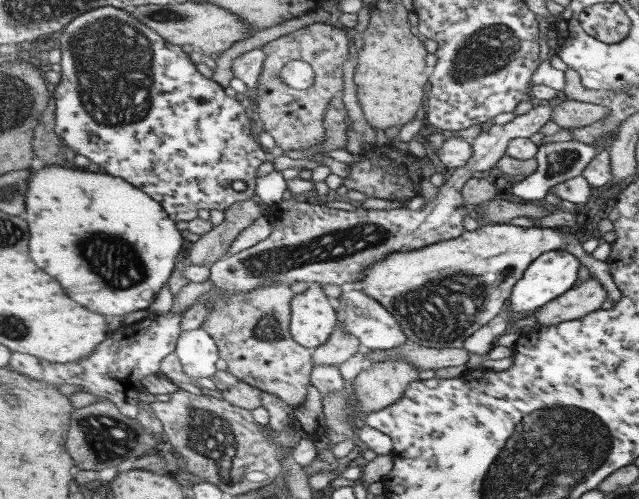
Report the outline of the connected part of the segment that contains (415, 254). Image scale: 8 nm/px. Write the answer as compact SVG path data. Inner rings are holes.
M491 223L482 224L481 227L473 231L465 231L457 239L441 241L415 251L407 251L407 253L393 253L389 257L385 257L383 261L371 265L369 269L365 269L365 275L352 287L367 292L369 296L373 296L383 306L389 308L389 311L392 311L400 320L401 327L404 328L405 335L408 335L411 344L440 350L447 348L463 349L466 347L465 341L468 337L471 337L487 323L491 323L503 311L507 299L511 297L513 288L519 280L523 279L525 270L531 263L541 254L553 250L565 250L576 255L593 278L601 284L608 300L611 299L615 302L620 299L621 293L612 281L607 263L586 254L574 235L557 228L520 227L511 224Z

